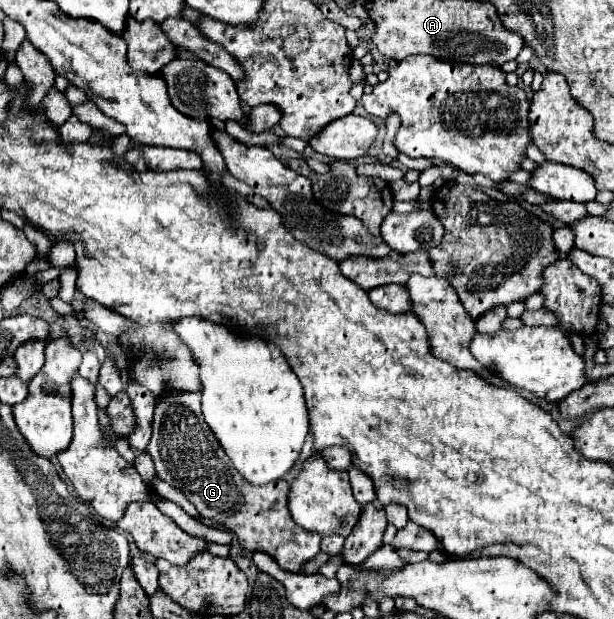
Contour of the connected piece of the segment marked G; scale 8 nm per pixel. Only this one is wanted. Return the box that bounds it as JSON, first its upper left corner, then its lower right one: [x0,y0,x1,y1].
[147,387,321,571]

